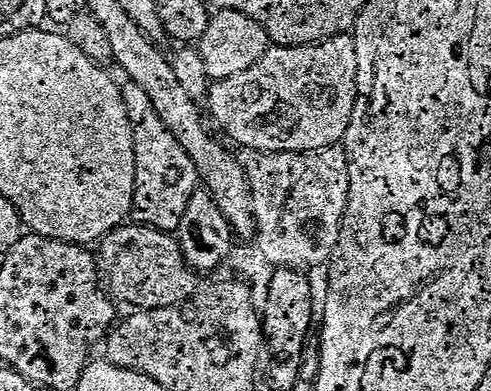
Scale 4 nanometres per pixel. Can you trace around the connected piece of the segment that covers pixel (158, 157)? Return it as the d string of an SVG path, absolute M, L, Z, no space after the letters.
M127 82L122 87L122 100L132 129L136 161L133 222L144 227L155 227L157 231L177 232L185 210L200 187L196 165L192 165L192 157L180 149L180 141L176 141L164 121L160 121L160 113L156 113L152 100L144 89L140 89L140 85Z

